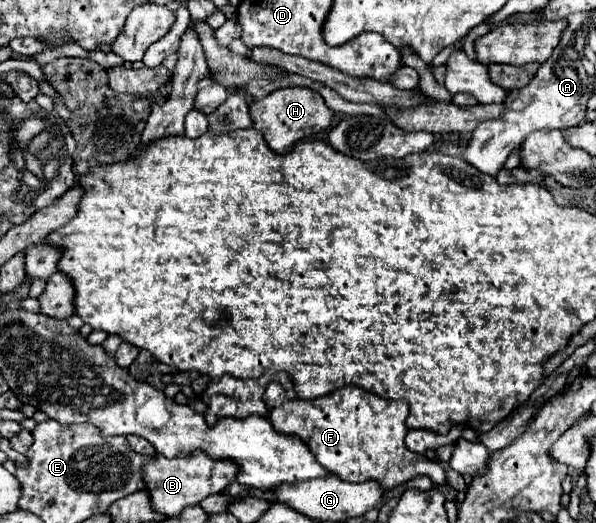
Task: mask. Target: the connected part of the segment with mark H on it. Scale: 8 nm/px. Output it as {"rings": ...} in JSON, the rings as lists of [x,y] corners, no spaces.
{"rings":[[[282,87],[272,91],[268,97],[250,103],[254,129],[264,135],[268,147],[276,153],[288,153],[300,139],[324,131],[332,123],[332,111],[326,107],[320,93],[308,87]]]}

